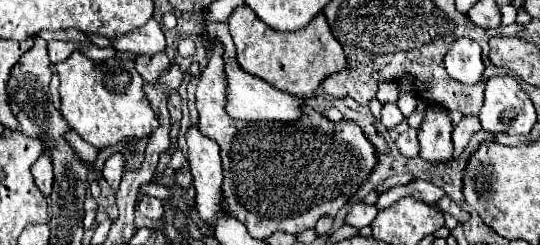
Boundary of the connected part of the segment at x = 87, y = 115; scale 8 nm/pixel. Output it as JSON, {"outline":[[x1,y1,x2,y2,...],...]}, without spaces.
{"outline":[[73,51,65,61,53,65,53,69,59,75,61,113,65,121,93,147,103,149,123,139,133,141,151,135,159,127,159,117,143,91,143,79,135,71,133,61,107,59,97,63,81,51]]}

